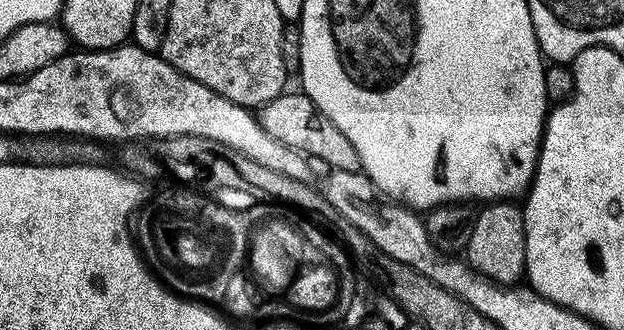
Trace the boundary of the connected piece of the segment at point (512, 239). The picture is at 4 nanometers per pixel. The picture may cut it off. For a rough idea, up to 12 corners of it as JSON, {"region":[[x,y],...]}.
{"region":[[510,200],[474,214],[465,260],[498,285],[524,280],[523,211]]}

